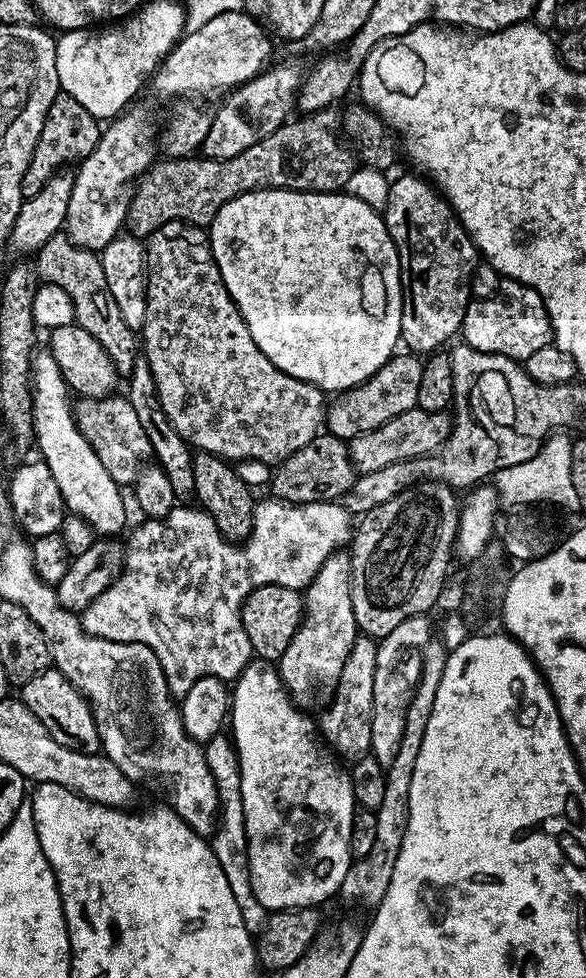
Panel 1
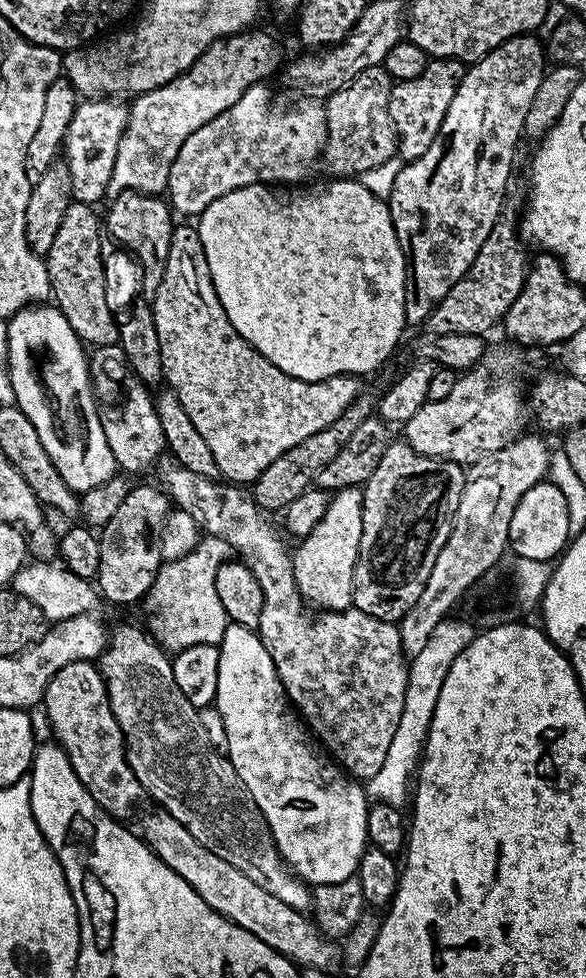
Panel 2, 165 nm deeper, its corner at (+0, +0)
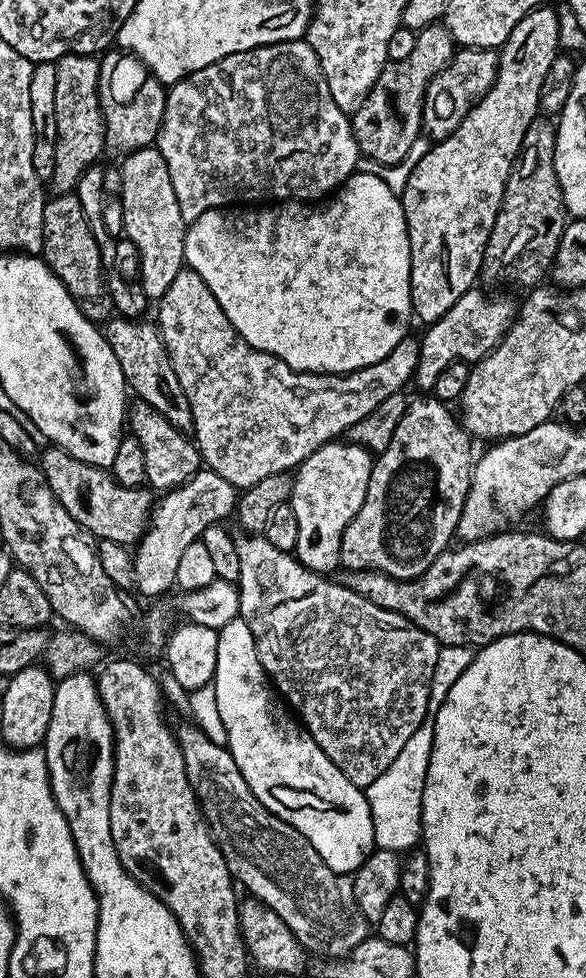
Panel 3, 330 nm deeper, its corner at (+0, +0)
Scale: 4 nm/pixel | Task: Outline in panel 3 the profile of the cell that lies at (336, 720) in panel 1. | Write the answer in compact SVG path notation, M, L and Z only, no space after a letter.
M244 534L241 537L236 540L238 566L241 570L238 581L240 589L239 617L249 624L250 633L256 643L257 656L265 668L265 674L274 685L276 692L286 701L287 707L302 721L309 736L325 752L326 758L330 758L330 762L334 762L334 766L338 766L338 770L342 770L342 774L346 774L346 778L350 778L350 782L354 782L354 786L367 790L374 782L374 778L382 775L386 766L390 766L390 762L394 762L394 758L398 758L398 753L402 750L402 746L406 746L406 741L413 736L414 730L421 728L429 719L430 678L434 678L434 662L438 662L438 654L442 646L434 637L426 634L426 630L422 630L418 626L414 626L414 622L402 618L402 614L382 610L382 606L374 606L374 602L366 602L366 598L354 594L354 590L342 586L335 579L318 572L311 572L309 568L304 567L299 560L294 558L293 553L278 550L278 546L270 546L270 542L265 536Z

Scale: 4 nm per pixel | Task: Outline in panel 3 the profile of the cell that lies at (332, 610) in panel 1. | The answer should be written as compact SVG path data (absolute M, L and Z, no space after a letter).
M333 442L314 450L314 454L310 454L310 458L306 458L295 469L290 501L294 518L298 522L294 556L311 572L332 574L332 571L337 571L342 534L358 510L362 510L362 502L370 486L373 463L373 453L362 446Z

